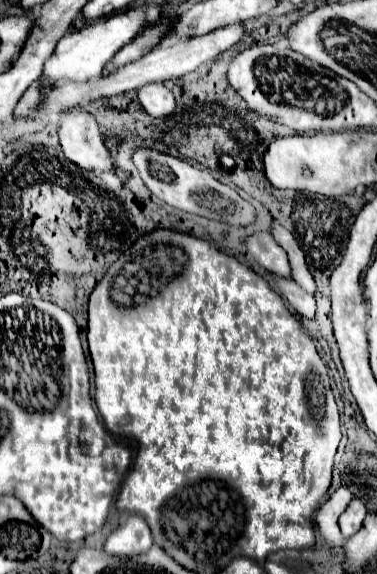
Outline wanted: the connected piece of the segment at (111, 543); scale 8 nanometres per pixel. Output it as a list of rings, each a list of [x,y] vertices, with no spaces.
[[[132,513],[124,525],[114,529],[104,543],[104,551],[110,555],[138,555],[152,547],[152,533],[146,519]]]

